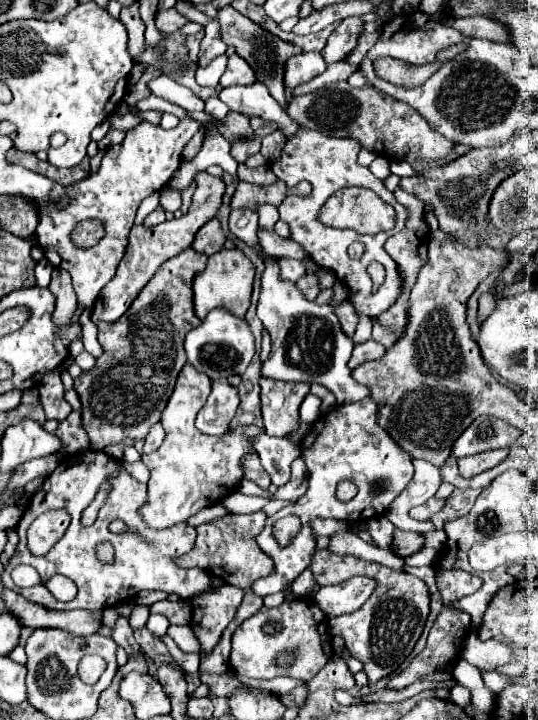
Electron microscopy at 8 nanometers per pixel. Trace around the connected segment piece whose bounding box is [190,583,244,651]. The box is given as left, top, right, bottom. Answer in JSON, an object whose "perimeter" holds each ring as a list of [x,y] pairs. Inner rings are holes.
{"perimeter":[[[224,583],[220,589],[192,601],[190,627],[196,633],[202,651],[210,651],[218,643],[222,631],[234,619],[242,597],[242,589]]]}

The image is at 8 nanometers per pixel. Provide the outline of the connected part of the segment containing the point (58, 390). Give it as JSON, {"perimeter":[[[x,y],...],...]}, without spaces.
{"perimeter":[[[61,366],[46,373],[38,387],[40,401],[48,420],[64,420],[72,412],[72,407],[64,399],[64,386],[61,380]]]}

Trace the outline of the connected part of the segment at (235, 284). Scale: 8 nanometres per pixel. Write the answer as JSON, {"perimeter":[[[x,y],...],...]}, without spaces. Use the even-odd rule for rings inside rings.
{"perimeter":[[[222,249],[208,257],[208,265],[194,277],[194,311],[196,317],[202,321],[212,309],[226,307],[232,315],[244,317],[250,307],[250,295],[254,285],[256,267],[254,263],[238,249]]]}

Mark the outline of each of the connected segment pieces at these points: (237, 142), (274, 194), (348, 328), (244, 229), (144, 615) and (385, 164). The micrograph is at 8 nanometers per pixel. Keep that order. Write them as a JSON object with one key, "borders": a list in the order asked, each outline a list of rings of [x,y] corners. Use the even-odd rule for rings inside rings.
{"borders":[[[[252,137],[252,139],[234,139],[232,141],[232,157],[238,163],[244,163],[248,155],[254,155],[260,151],[260,139]]],[[[280,179],[272,185],[264,187],[264,203],[272,203],[272,205],[280,205],[280,199],[286,199],[286,185],[280,183]]],[[[344,301],[344,303],[340,303],[340,305],[336,307],[336,315],[338,315],[338,319],[340,319],[340,325],[342,325],[344,333],[346,333],[348,337],[352,337],[354,331],[356,331],[356,325],[358,325],[358,313],[354,311],[354,307],[352,307],[348,301]]],[[[234,209],[230,213],[228,219],[230,231],[234,237],[242,239],[244,243],[258,247],[258,239],[256,239],[256,229],[258,229],[258,213],[250,211],[250,209]]],[[[136,605],[134,609],[132,609],[132,615],[130,615],[130,625],[132,625],[132,629],[138,629],[138,627],[144,627],[146,625],[146,621],[148,621],[148,607],[144,607],[144,605]]],[[[376,157],[372,163],[370,163],[370,171],[378,177],[378,179],[386,179],[390,175],[390,161],[384,159],[384,157]]]]}

